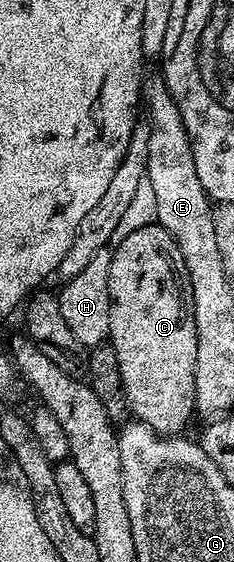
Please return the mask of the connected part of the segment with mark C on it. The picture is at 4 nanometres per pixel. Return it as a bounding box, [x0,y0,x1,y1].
[108,225,198,437]

